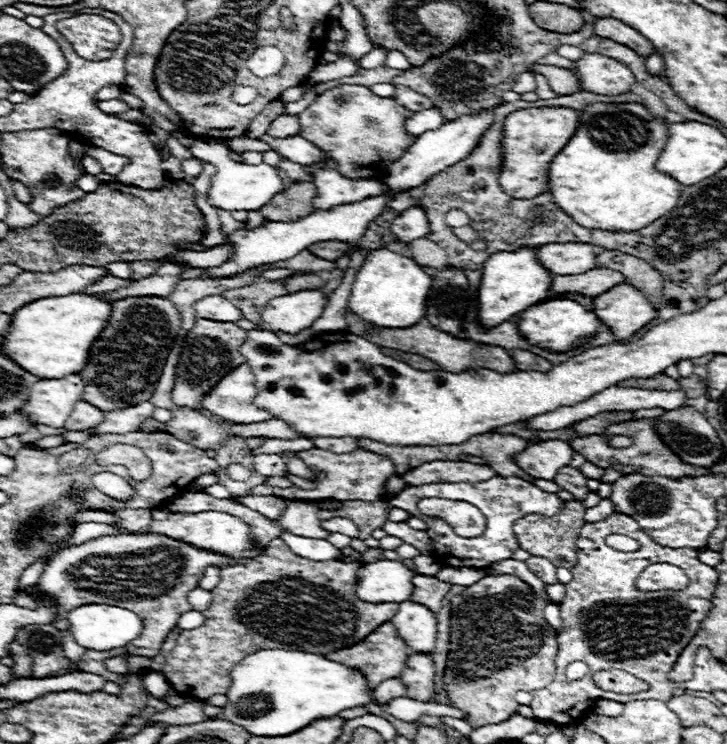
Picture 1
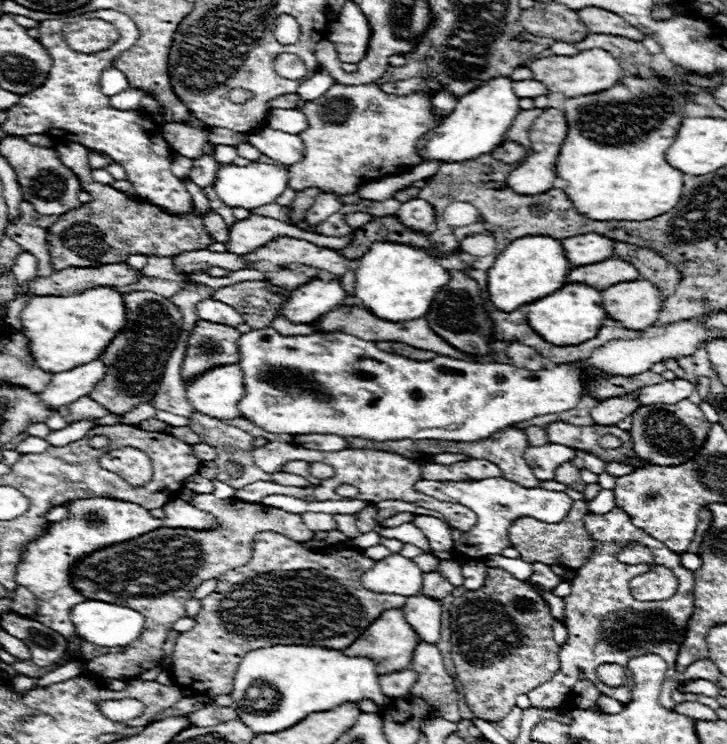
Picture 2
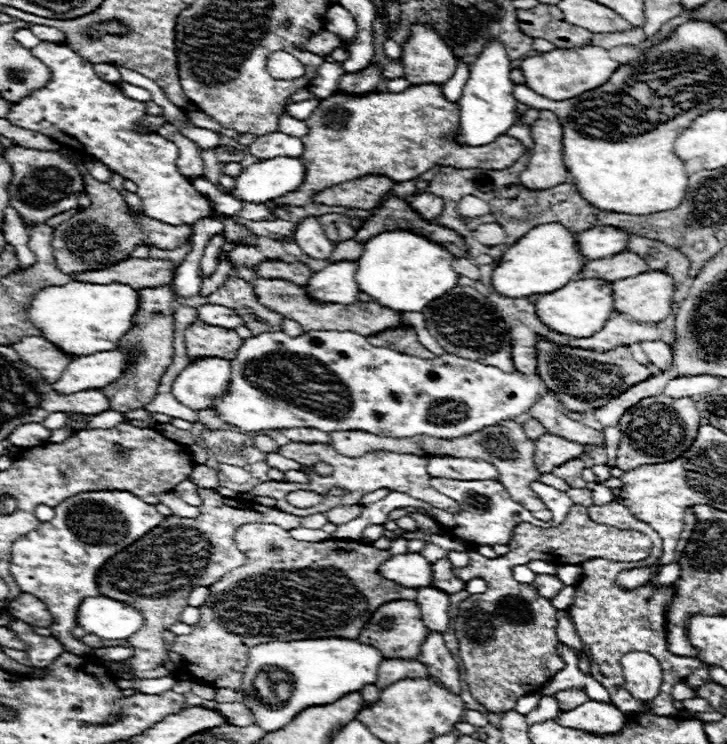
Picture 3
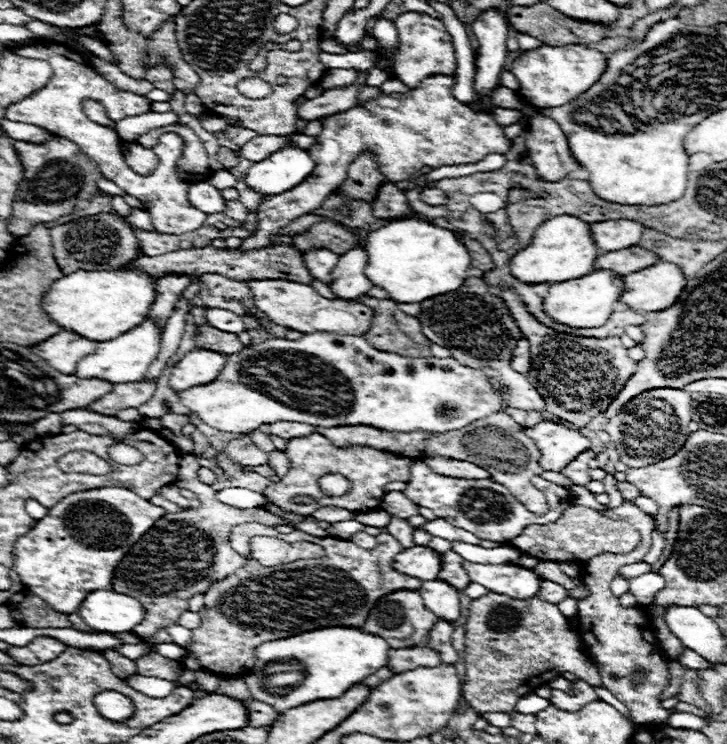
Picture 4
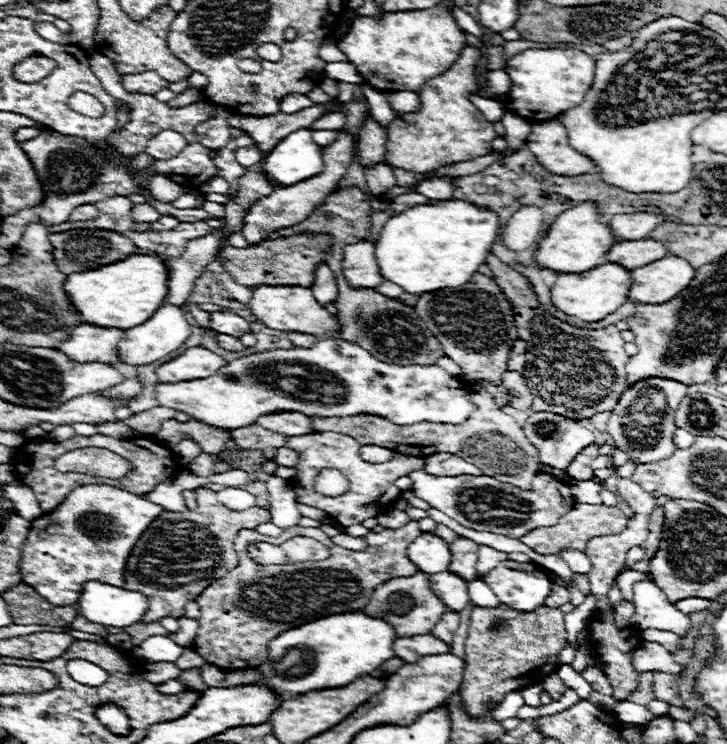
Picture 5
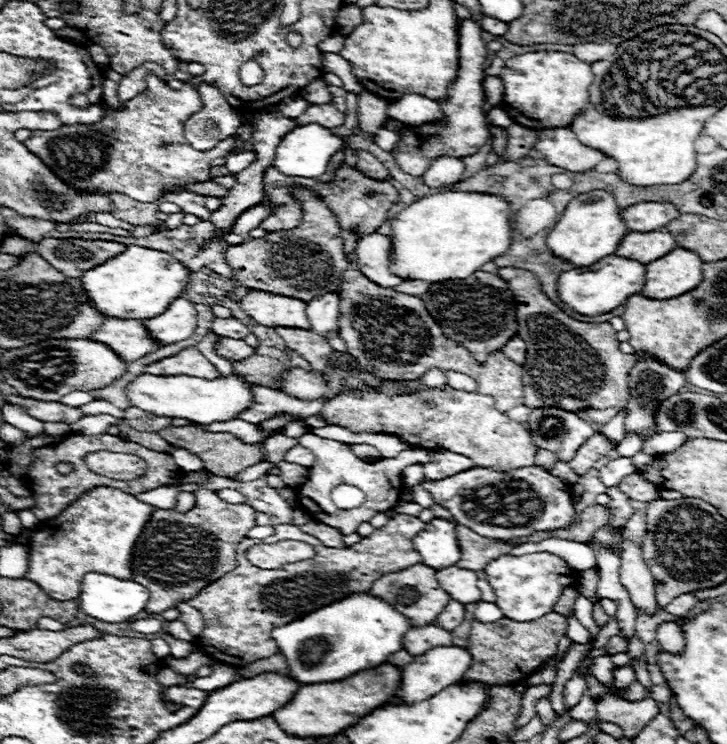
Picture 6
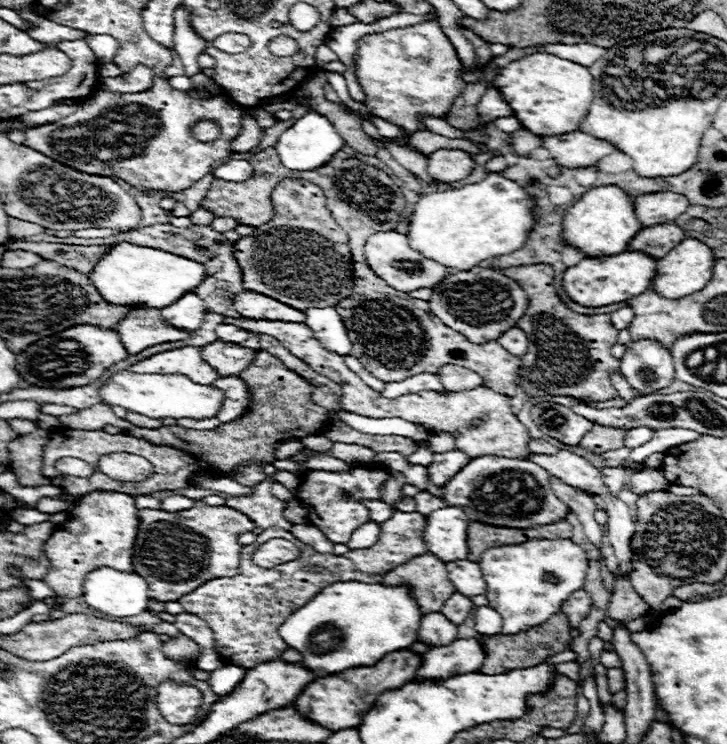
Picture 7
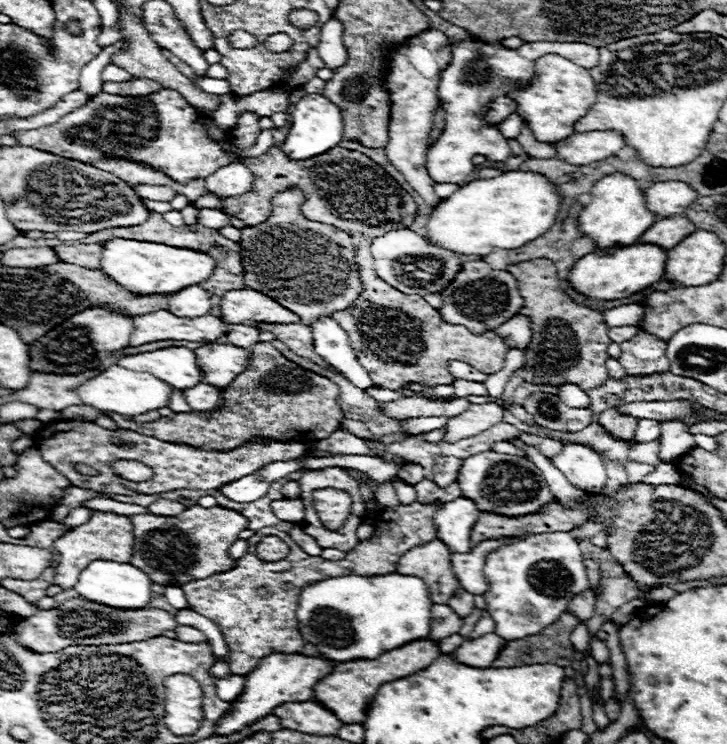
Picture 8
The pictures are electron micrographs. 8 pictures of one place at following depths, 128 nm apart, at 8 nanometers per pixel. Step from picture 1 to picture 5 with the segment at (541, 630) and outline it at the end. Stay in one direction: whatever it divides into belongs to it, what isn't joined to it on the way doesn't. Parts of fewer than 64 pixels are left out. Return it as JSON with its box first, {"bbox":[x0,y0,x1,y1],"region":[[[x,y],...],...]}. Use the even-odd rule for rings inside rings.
{"bbox":[460,504,628,716],"region":[[[574,504],[572,512],[566,512],[558,524],[548,528],[536,528],[520,538],[526,546],[530,546],[538,554],[560,554],[566,548],[574,548],[584,552],[588,540],[596,536],[614,536],[628,526],[626,514],[618,506],[604,506],[604,504]],[[506,604],[496,608],[472,608],[470,630],[466,638],[466,666],[460,696],[472,716],[486,714],[490,704],[500,704],[508,692],[540,684],[558,668],[558,654],[566,646],[568,634],[564,614],[558,608],[536,608],[536,612],[516,612]],[[588,666],[584,672],[582,672],[583,678],[600,694],[606,694],[606,696],[612,696],[612,688],[610,688],[610,682],[606,678],[606,674],[599,670],[597,667]]]}

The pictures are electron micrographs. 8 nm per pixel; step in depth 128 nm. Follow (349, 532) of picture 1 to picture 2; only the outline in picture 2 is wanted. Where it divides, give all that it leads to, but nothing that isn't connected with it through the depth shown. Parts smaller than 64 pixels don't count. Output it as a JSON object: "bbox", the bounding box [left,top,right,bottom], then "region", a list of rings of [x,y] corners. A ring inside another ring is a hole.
{"bbox":[302,512,336,532],"region":[[[306,512],[302,514],[304,524],[308,524],[310,530],[314,532],[330,532],[336,530],[336,520],[330,514],[316,514],[316,512]]]}

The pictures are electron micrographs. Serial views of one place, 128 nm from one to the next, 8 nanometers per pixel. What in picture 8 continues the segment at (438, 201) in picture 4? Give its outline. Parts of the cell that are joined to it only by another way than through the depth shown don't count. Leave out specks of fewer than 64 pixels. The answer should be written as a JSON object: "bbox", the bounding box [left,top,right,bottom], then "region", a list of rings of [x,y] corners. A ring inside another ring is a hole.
{"bbox":[426,42,598,184],"region":[[[454,42],[452,44],[452,62],[440,76],[440,102],[446,110],[446,128],[444,134],[430,146],[426,156],[426,170],[434,182],[440,184],[462,184],[474,170],[472,156],[482,154],[492,162],[502,162],[512,156],[506,138],[496,126],[484,126],[482,116],[488,110],[488,102],[498,96],[506,96],[514,88],[516,80],[532,80],[534,62],[548,54],[560,54],[584,68],[594,68],[598,64],[598,48],[580,42],[526,42],[516,50],[506,50],[500,44],[476,42]]]}

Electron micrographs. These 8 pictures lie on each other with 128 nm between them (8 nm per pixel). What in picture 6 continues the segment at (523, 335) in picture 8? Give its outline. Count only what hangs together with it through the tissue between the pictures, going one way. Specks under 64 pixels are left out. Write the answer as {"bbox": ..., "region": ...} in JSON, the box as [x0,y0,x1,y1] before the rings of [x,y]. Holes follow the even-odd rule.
{"bbox":[502,336,526,364],"region":[[[514,336],[514,338],[502,348],[502,352],[508,354],[508,356],[514,356],[516,364],[524,364],[524,360],[526,360],[526,344],[524,344],[524,340],[520,340],[518,336]]]}

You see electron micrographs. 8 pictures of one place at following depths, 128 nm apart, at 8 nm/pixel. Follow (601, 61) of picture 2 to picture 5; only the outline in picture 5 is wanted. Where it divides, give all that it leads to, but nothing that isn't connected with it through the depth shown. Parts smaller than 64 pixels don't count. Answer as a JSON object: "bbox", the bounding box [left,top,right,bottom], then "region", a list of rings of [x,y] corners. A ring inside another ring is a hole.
{"bbox":[506,48,596,122],"region":[[[534,48],[512,56],[506,64],[506,74],[512,80],[512,88],[506,98],[506,108],[514,114],[524,114],[532,122],[550,120],[568,108],[578,106],[594,80],[596,60],[580,50],[564,48]]]}

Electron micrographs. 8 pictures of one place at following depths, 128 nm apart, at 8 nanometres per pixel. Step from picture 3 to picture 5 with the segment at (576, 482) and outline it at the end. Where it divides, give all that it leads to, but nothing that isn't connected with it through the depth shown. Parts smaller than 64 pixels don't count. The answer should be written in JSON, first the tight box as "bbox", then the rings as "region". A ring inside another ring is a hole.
{"bbox":[564,444,600,480],"region":[[[590,444],[588,448],[584,448],[584,452],[580,452],[580,456],[576,456],[576,458],[572,460],[572,464],[570,464],[564,472],[566,472],[570,478],[574,478],[574,480],[590,480],[590,478],[592,478],[590,462],[592,462],[596,456],[600,456],[598,450],[600,450],[600,446]]]}

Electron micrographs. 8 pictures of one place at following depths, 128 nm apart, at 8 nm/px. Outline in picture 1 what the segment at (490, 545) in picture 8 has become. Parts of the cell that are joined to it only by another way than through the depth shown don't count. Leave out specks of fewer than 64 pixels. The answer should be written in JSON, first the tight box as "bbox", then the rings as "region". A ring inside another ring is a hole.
{"bbox":[392,602,436,654],"region":[[[402,602],[392,624],[396,624],[398,636],[408,644],[412,654],[430,654],[434,650],[436,614],[428,608],[414,602]]]}

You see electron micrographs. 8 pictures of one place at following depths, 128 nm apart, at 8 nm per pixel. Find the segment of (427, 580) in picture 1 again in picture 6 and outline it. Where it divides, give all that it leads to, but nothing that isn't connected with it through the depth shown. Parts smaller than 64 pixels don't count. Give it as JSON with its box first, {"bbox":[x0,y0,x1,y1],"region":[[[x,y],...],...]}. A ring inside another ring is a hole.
{"bbox":[456,526,512,570],"region":[[[456,526],[456,538],[460,544],[460,560],[456,562],[456,566],[460,568],[468,568],[468,570],[482,570],[484,562],[480,564],[480,560],[492,560],[498,554],[510,554],[512,546],[508,544],[494,544],[490,542],[490,538],[484,536],[462,536],[462,534],[470,534],[472,530],[466,526]]]}

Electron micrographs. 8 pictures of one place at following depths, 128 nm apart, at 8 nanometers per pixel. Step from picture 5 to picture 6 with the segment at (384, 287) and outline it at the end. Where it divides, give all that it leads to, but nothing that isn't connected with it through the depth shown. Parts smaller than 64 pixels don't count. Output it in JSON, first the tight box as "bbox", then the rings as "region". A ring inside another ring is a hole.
{"bbox":[394,280,430,296],"region":[[[410,280],[410,282],[402,282],[402,284],[394,286],[394,290],[402,292],[402,294],[412,294],[412,296],[422,296],[428,288],[430,288],[428,282],[418,282],[418,280]]]}

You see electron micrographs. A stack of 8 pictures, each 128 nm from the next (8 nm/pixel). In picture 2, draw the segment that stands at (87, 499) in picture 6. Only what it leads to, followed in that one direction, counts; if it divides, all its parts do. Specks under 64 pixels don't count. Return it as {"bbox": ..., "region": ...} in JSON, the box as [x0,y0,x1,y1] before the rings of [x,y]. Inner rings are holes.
{"bbox":[16,498,162,640],"region":[[[86,498],[66,504],[72,512],[72,518],[54,522],[46,530],[42,538],[28,544],[22,554],[22,562],[16,570],[16,583],[24,586],[38,598],[40,608],[38,614],[32,616],[36,622],[44,622],[48,628],[62,634],[70,640],[74,632],[74,624],[70,622],[70,610],[84,600],[72,586],[70,586],[70,568],[82,556],[88,556],[94,550],[100,550],[110,544],[126,542],[138,538],[146,532],[160,528],[162,520],[154,518],[146,508],[134,502],[120,502],[110,498]]]}

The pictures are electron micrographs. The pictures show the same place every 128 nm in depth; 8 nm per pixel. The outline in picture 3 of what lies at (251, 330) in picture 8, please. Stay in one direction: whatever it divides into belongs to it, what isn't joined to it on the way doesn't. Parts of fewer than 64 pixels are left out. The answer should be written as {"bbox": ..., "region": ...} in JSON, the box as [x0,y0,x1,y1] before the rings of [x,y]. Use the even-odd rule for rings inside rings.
{"bbox":[198,304,242,330],"region":[[[204,304],[198,308],[198,318],[206,324],[212,324],[212,326],[220,326],[220,328],[230,328],[234,330],[236,326],[242,324],[242,318],[226,308],[226,306],[218,306],[218,304]]]}

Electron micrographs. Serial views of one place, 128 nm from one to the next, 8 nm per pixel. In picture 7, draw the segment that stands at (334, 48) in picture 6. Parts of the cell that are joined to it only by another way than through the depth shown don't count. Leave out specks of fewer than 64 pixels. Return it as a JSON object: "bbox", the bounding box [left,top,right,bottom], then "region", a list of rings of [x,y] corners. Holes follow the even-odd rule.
{"bbox":[316,44,338,70],"region":[[[320,44],[320,48],[316,50],[316,66],[318,66],[318,70],[322,70],[322,66],[326,62],[332,62],[332,60],[338,60],[336,52],[332,52],[326,44]]]}

